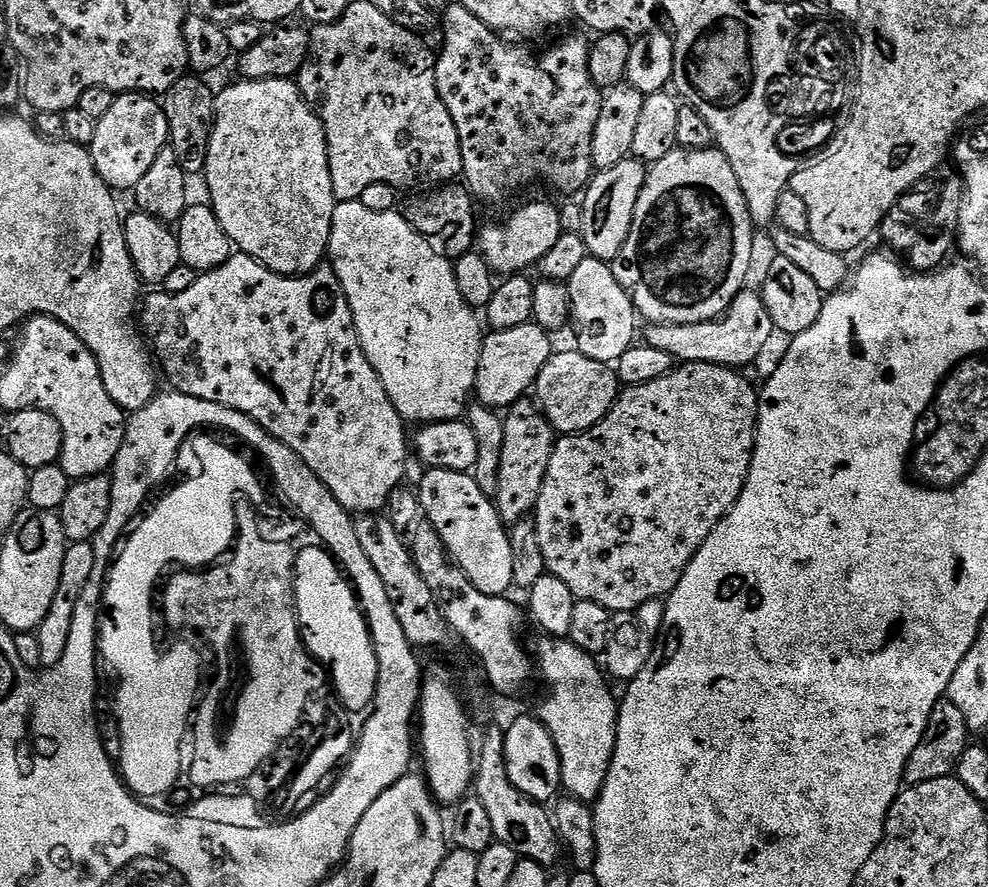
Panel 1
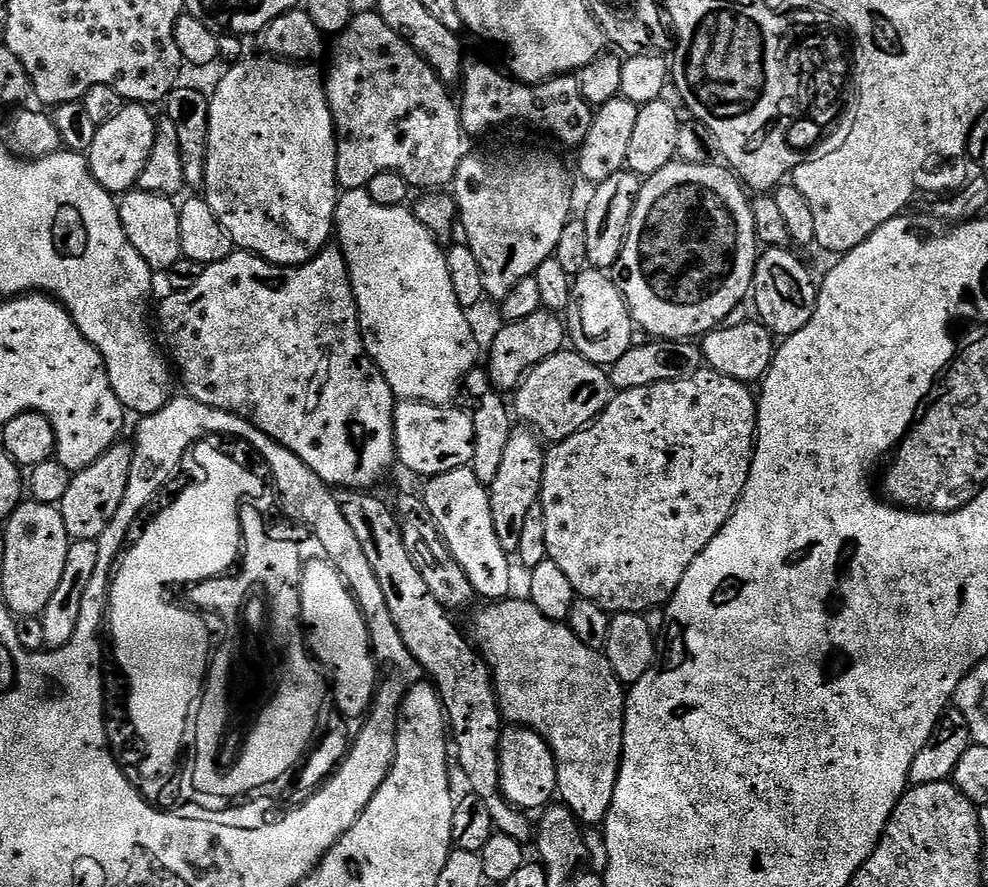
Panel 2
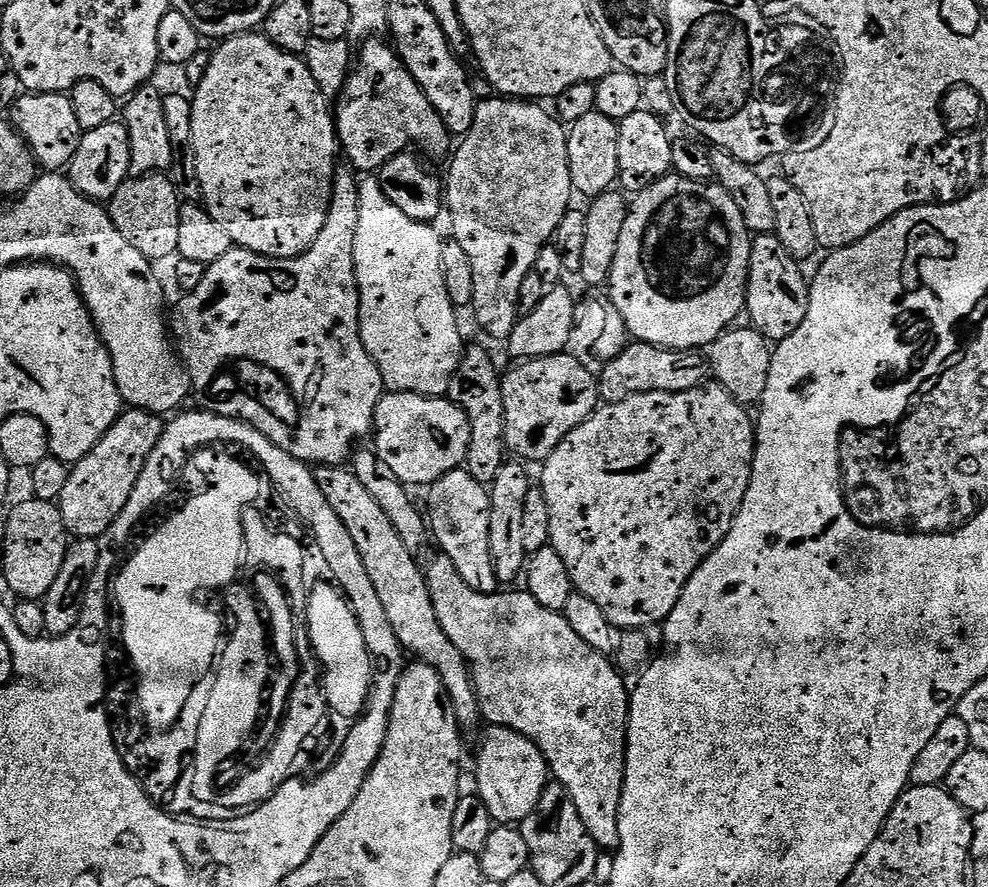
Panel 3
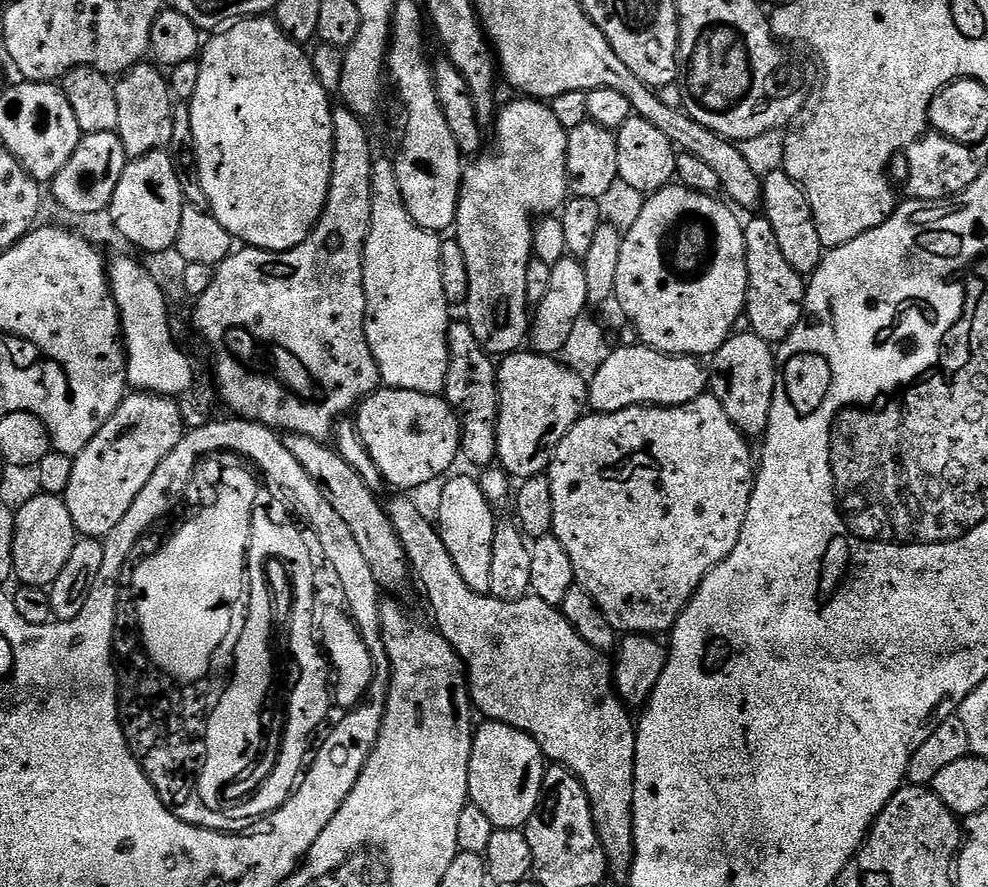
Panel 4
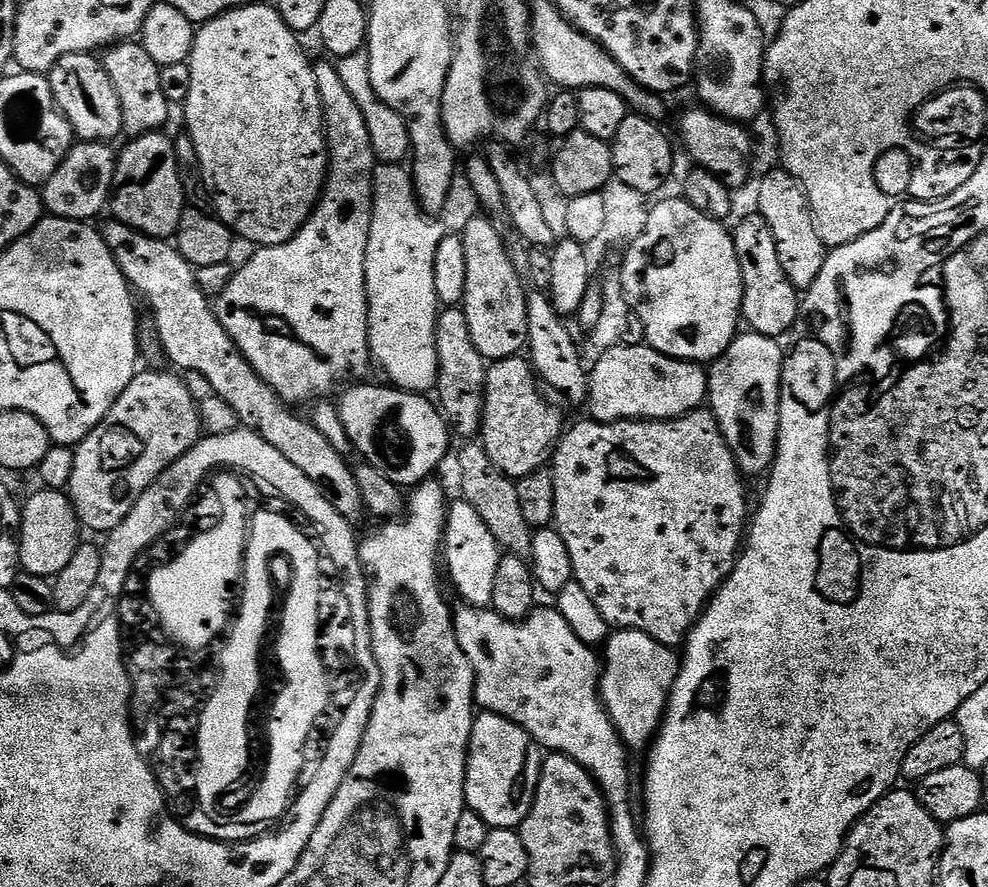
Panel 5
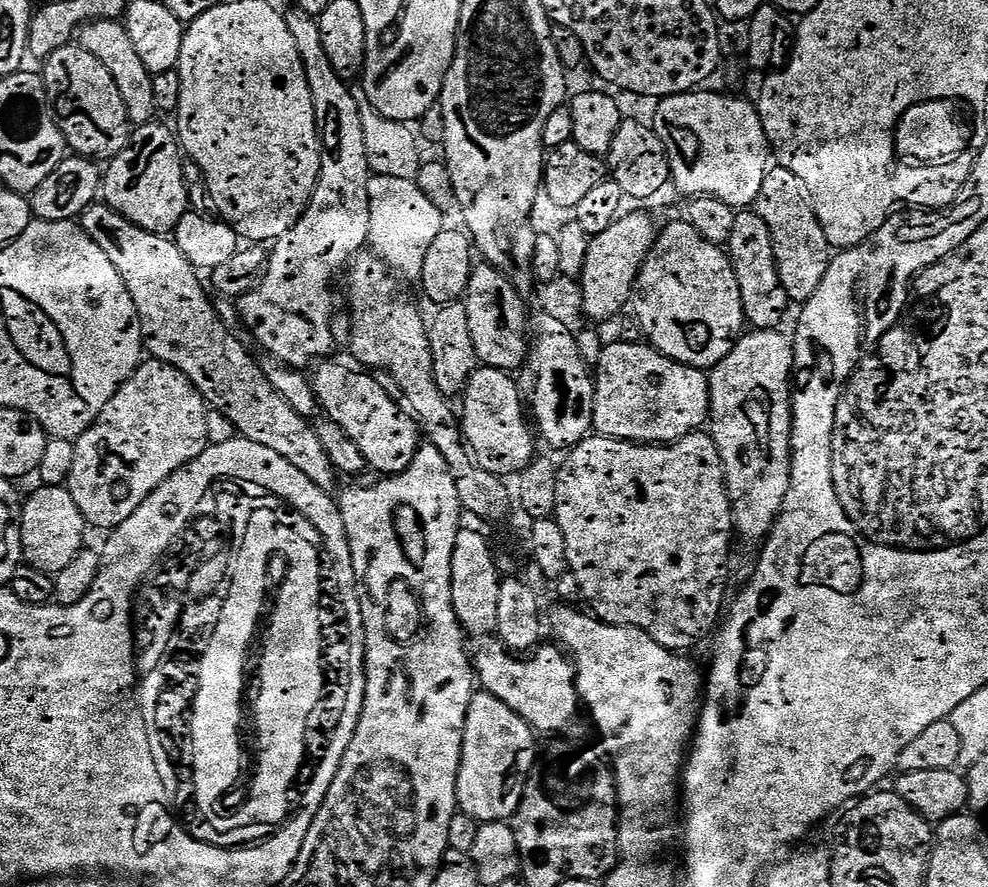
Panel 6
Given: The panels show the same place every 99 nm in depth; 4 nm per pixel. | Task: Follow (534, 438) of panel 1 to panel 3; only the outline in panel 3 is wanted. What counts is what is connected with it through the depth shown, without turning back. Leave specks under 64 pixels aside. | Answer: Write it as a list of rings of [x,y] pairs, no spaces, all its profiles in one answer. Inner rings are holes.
[[[520,462],[505,463],[504,468],[498,474],[498,478],[490,485],[490,554],[494,562],[494,574],[497,581],[504,586],[512,586],[516,579],[523,577],[526,565],[530,559],[530,553],[526,550],[525,541],[525,511],[526,494],[534,487],[534,480],[528,477],[525,465]]]

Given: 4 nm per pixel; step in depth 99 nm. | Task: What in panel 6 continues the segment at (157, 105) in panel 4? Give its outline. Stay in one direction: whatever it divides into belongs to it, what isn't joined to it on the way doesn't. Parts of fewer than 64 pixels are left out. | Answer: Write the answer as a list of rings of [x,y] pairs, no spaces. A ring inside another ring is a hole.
[[[123,19],[92,20],[88,24],[83,24],[78,33],[78,43],[90,54],[94,54],[94,58],[98,58],[98,62],[102,62],[106,70],[110,70],[110,78],[118,82],[118,94],[122,94],[126,114],[133,126],[153,123],[158,116],[152,81],[154,73],[146,70],[146,65],[142,62],[134,42],[130,39],[128,27],[125,26]]]

